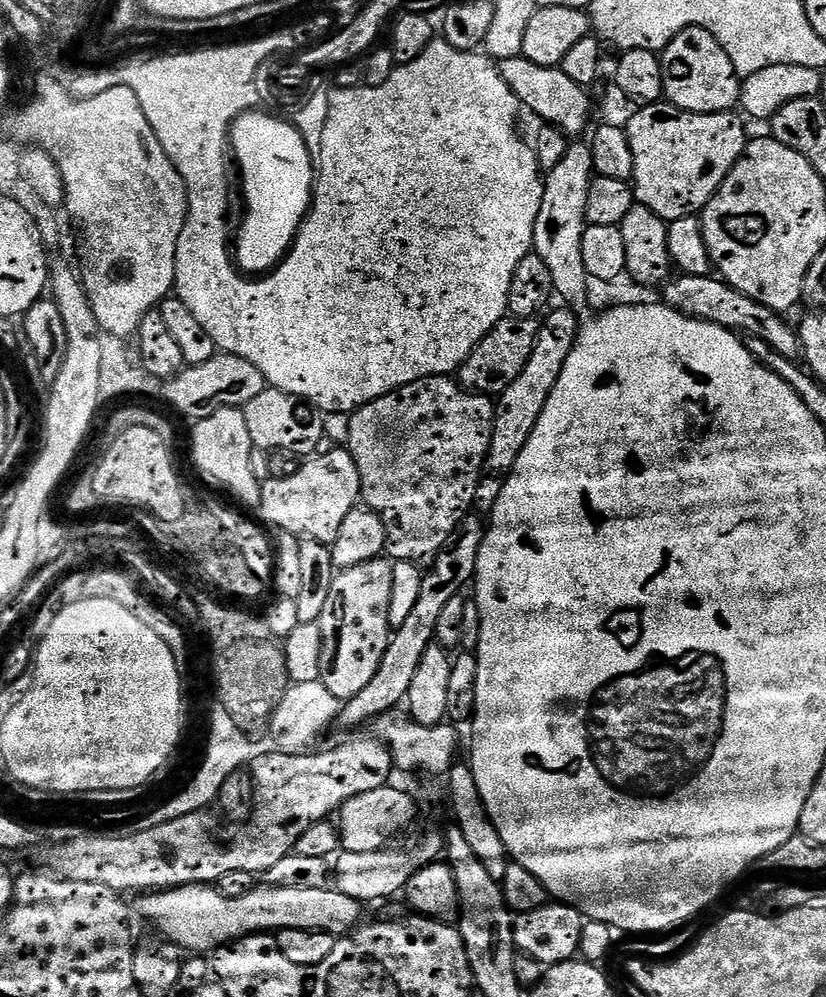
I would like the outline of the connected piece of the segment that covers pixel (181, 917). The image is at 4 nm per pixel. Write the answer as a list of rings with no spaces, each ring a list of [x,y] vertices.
[[[187,884],[185,888],[156,890],[145,895],[140,912],[180,949],[192,954],[208,954],[231,945],[241,936],[268,934],[272,928],[289,928],[292,934],[329,932],[334,938],[348,935],[361,923],[361,901],[336,891],[335,887],[257,886],[245,896],[225,896],[219,887]]]

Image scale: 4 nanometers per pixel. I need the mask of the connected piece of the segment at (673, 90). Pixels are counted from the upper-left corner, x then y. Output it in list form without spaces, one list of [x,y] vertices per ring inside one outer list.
[[[702,28],[682,30],[662,51],[662,63],[664,66],[664,96],[667,103],[687,112],[705,114],[731,112],[741,103],[742,77],[736,72],[734,62],[730,60],[726,50],[719,44],[718,38],[709,30]]]

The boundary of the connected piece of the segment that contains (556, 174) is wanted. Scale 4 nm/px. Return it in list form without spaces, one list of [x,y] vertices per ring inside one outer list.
[[[572,142],[568,152],[558,166],[546,172],[542,206],[538,210],[538,218],[534,222],[534,238],[532,247],[535,255],[550,266],[550,274],[554,278],[555,295],[562,298],[565,305],[574,306],[574,298],[578,298],[578,306],[589,299],[588,288],[584,285],[586,273],[582,262],[582,234],[587,228],[586,202],[590,198],[590,186],[594,179],[592,150],[587,143]]]

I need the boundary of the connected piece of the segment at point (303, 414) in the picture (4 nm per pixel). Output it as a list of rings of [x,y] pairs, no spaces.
[[[265,387],[258,398],[250,398],[242,411],[246,418],[246,430],[250,430],[253,449],[260,451],[261,448],[264,452],[293,452],[299,458],[308,458],[321,447],[320,440],[322,444],[325,439],[325,412],[309,400],[302,400],[299,396],[286,394],[277,388]]]

